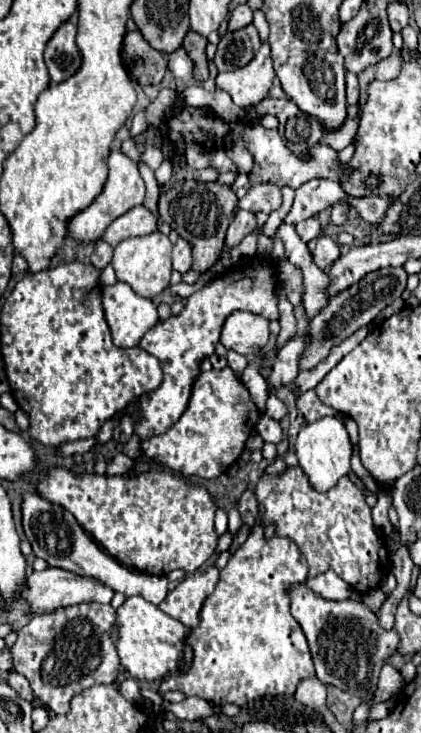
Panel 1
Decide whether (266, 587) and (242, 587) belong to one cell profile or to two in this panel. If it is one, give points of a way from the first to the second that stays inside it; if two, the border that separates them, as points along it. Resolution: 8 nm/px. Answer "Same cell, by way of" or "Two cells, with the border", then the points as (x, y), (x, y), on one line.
Same cell, by way of (254, 587)

